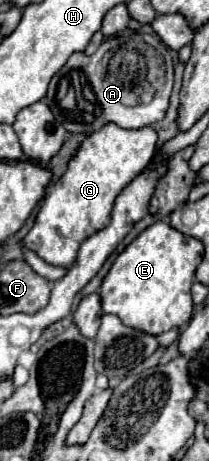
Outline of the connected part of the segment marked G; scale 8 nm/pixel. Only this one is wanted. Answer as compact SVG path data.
M105 124L101 130L87 134L75 156L67 162L65 174L49 188L31 230L23 238L25 246L47 264L61 268L73 266L81 242L109 224L115 198L143 172L155 148L157 132L151 126L127 130L117 124Z

